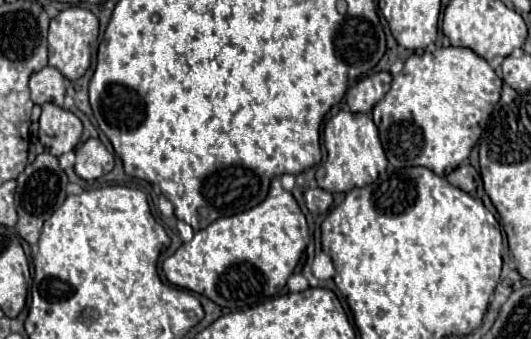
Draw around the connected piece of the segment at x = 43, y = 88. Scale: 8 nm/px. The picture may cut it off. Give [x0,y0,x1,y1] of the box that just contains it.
[29,66,65,106]

